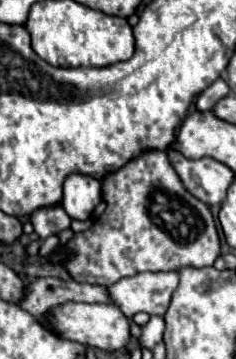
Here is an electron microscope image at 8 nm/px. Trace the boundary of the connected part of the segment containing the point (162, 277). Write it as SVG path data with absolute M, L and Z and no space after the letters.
M175 271L167 273L139 273L133 277L123 277L115 285L107 287L111 303L117 305L127 319L135 313L145 311L149 315L165 315L171 293L179 285L179 275Z

